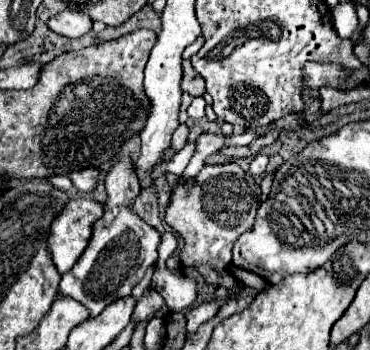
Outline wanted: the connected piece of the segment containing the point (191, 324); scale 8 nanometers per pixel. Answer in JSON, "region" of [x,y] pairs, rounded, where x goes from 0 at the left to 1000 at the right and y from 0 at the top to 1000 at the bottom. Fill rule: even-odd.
{"region":[[[551,863],[551,869],[530,874],[530,880],[514,880],[503,891],[503,943],[508,943],[508,954],[530,949],[530,937],[541,926],[551,926],[557,914],[568,914],[584,891],[589,891],[589,869],[584,863]]]}

